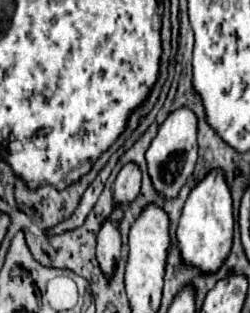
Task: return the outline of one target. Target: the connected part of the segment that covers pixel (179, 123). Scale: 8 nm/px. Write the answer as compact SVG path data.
M176 109L174 113L168 115L168 119L160 125L152 145L146 151L146 163L148 163L148 175L152 179L152 185L156 193L162 199L174 199L178 191L184 187L186 179L192 175L194 165L196 165L196 155L198 155L198 145L196 145L196 125L198 119L190 109Z

